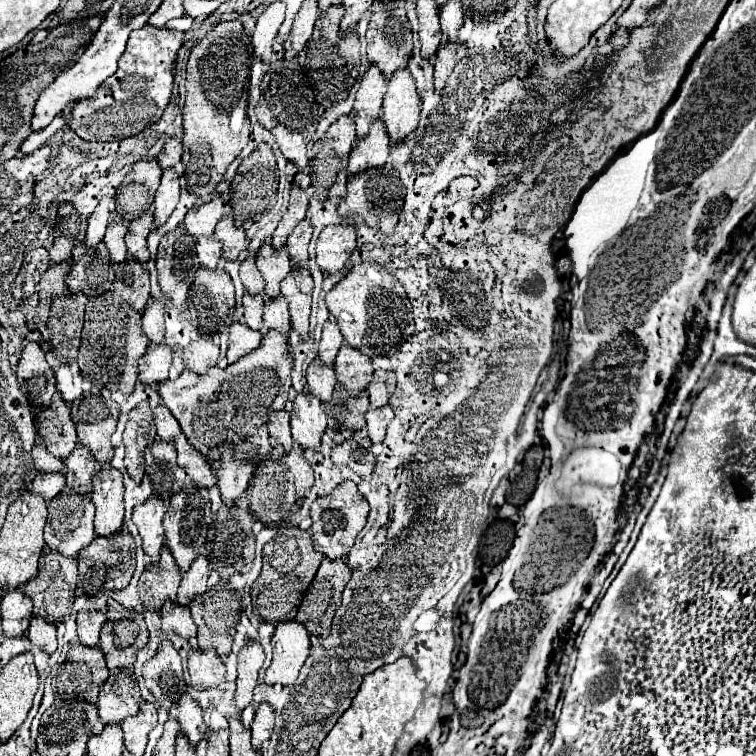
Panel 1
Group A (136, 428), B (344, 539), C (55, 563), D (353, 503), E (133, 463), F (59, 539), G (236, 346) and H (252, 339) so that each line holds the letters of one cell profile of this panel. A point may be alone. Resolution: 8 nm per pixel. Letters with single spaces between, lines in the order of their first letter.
A E
B D
C
F
G H

